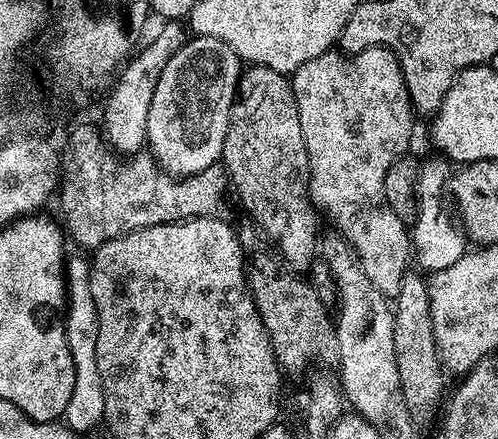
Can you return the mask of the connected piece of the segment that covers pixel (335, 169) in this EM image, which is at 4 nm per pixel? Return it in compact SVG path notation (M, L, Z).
M382 46L367 48L364 52L354 53L350 58L342 51L332 50L302 64L296 72L290 73L289 79L297 102L297 114L301 118L301 134L305 138L305 150L311 163L311 203L326 219L328 216L335 223L334 231L345 237L355 247L365 274L369 274L369 282L373 282L373 286L377 286L377 290L381 290L384 296L393 298L399 293L401 278L409 270L407 259L412 259L413 247L408 225L401 218L397 218L397 214L393 214L393 206L389 206L383 187L385 186L385 174L389 174L389 166L393 166L393 162L397 162L400 156L408 155L410 148L407 147L411 144L411 131L414 130L415 119L417 119L411 106L411 95L399 65L399 58L391 49Z

